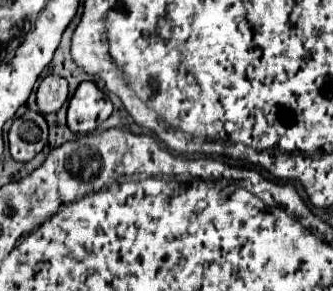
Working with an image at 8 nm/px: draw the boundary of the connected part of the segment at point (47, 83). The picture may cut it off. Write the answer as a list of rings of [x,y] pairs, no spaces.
[[[47,75],[37,89],[37,107],[41,113],[55,113],[67,99],[67,81],[61,75]]]

